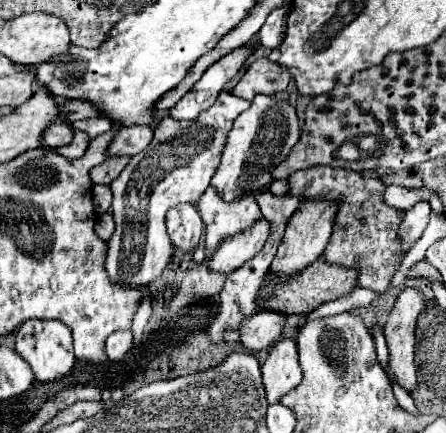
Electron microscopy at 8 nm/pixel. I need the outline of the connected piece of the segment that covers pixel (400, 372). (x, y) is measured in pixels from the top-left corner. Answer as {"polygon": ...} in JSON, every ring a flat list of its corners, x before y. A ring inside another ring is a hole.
{"polygon":[[406,288,398,294,396,304,384,324,384,336,388,342,388,352,390,352,390,362,386,368,386,374,390,380,400,384,408,394,414,394,418,382,416,382,416,366,414,366,414,334,416,334,416,320,422,314,426,306,426,298,418,288]]}

